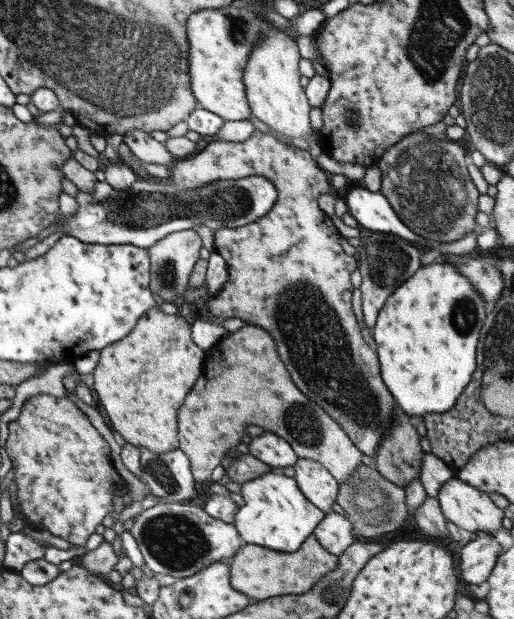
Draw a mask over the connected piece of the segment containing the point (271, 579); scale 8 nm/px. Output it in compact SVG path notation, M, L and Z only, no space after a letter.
M310 535L294 553L280 553L280 551L268 551L264 547L244 545L234 553L228 571L230 571L230 587L234 587L234 591L246 595L248 599L264 601L282 595L302 595L310 591L326 573L332 573L336 567L338 567L338 555L328 553L316 541L316 537Z

